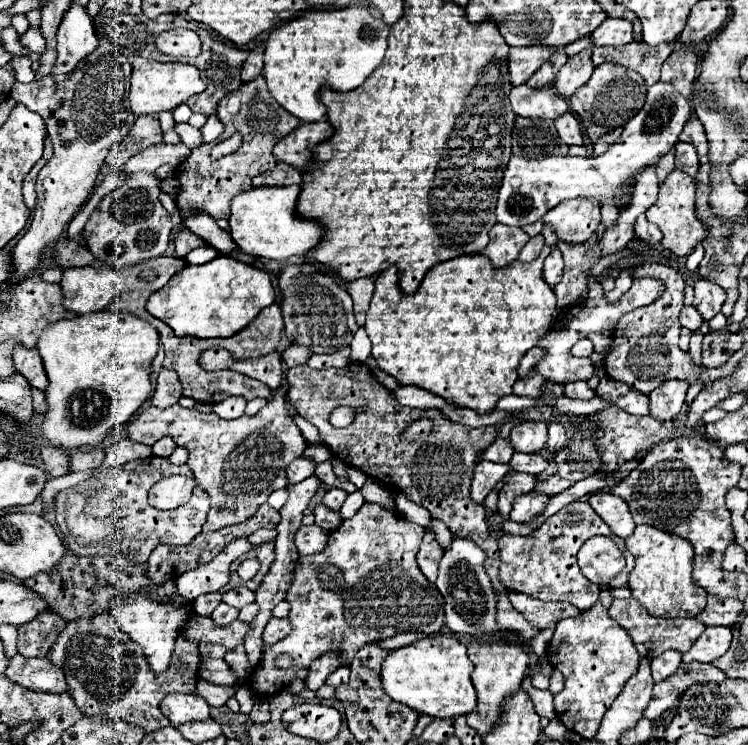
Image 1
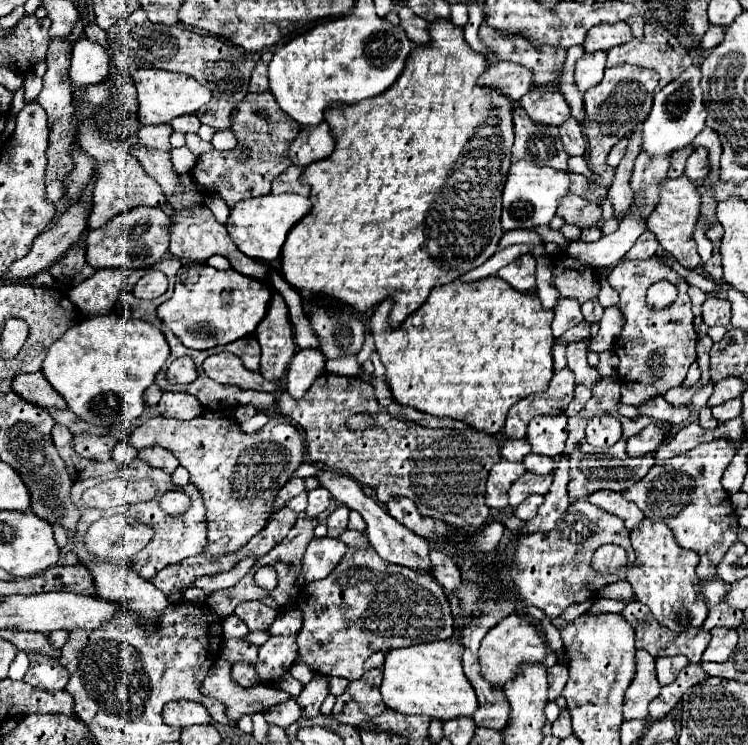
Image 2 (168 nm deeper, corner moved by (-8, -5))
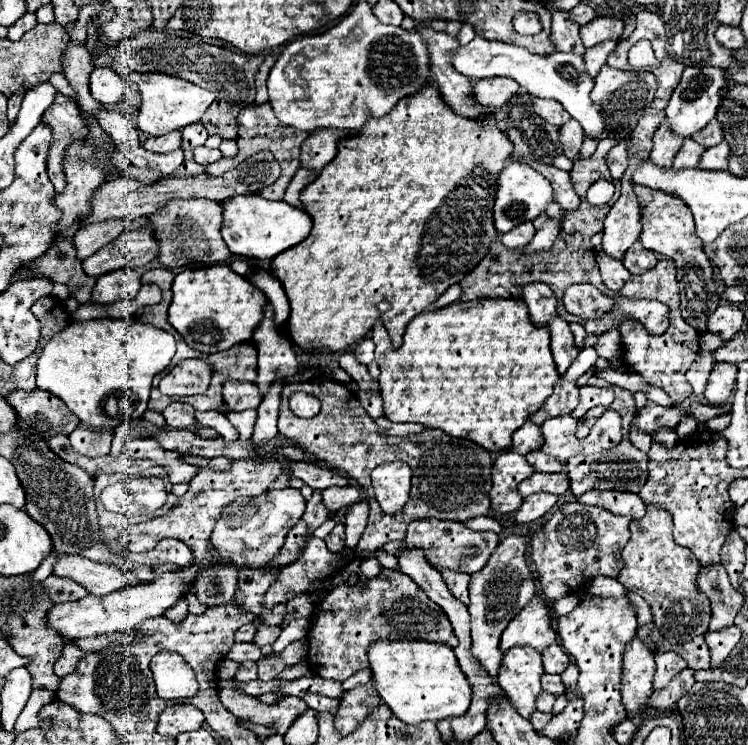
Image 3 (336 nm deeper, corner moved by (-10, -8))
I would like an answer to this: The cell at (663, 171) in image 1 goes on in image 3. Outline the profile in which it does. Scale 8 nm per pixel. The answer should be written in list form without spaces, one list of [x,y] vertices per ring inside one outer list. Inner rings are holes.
[[[685,140],[681,150],[677,152],[677,156],[673,160],[673,168],[677,168],[677,170],[681,170],[681,168],[695,168],[703,152],[705,152],[705,148],[701,144],[695,144],[693,140]]]

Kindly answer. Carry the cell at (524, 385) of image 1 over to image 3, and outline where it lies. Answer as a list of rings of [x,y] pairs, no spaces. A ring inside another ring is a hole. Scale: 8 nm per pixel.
[[[561,316],[551,318],[549,332],[551,332],[551,350],[553,350],[557,370],[559,370],[559,374],[565,374],[567,368],[571,366],[571,362],[575,360],[575,356],[579,354],[575,342],[573,342],[573,334],[569,330],[569,324]]]

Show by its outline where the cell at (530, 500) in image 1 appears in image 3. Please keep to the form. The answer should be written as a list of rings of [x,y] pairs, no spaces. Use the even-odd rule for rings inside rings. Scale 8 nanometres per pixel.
[[[533,494],[533,496],[523,500],[523,504],[519,506],[519,510],[515,514],[515,520],[519,524],[539,520],[555,506],[555,502],[557,502],[555,494]]]

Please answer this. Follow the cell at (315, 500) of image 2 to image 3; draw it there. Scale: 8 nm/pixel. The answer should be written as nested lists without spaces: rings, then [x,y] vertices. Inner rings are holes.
[[[347,486],[347,488],[327,488],[321,492],[323,504],[329,512],[337,512],[343,506],[353,506],[361,500],[365,500],[365,492],[359,486]]]

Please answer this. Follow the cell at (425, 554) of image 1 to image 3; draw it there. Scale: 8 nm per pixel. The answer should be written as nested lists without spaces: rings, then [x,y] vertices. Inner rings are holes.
[[[445,570],[445,572],[443,572],[443,580],[445,580],[447,588],[451,590],[451,594],[453,594],[457,600],[461,600],[463,604],[469,604],[469,592],[467,592],[469,576],[467,576],[467,574],[453,572],[453,570]]]

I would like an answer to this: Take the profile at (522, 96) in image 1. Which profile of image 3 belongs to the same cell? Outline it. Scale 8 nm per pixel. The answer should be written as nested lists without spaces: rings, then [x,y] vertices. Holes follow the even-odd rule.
[[[533,98],[533,110],[537,116],[541,116],[545,122],[563,126],[571,116],[567,116],[567,110],[555,102],[555,100],[543,100],[543,98]]]

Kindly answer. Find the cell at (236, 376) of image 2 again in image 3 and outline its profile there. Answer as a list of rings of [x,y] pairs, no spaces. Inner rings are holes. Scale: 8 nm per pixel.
[[[225,380],[223,382],[223,398],[229,410],[247,410],[257,408],[261,404],[261,392],[255,382],[237,382]]]

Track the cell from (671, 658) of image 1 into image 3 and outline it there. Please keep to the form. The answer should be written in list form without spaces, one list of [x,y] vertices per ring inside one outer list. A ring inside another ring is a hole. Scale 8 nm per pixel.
[[[673,652],[657,654],[655,662],[657,662],[657,672],[655,672],[655,680],[653,680],[655,690],[665,688],[673,676],[677,676],[681,670],[687,668],[687,662],[679,654],[673,654]]]

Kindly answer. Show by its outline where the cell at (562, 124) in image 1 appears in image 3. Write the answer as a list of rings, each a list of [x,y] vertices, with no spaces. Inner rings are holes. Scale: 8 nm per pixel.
[[[569,120],[567,124],[561,126],[561,130],[559,130],[559,142],[563,144],[563,154],[569,160],[579,158],[579,148],[581,148],[583,136],[585,136],[585,132],[583,132],[583,128],[579,128],[579,124],[575,120]]]

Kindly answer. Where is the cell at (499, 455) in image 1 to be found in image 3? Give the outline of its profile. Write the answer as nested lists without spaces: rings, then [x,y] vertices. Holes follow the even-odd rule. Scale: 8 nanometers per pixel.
[[[523,424],[515,434],[513,434],[513,442],[511,442],[511,452],[517,454],[529,454],[533,450],[539,450],[543,444],[543,436],[541,436],[541,428],[535,424]]]

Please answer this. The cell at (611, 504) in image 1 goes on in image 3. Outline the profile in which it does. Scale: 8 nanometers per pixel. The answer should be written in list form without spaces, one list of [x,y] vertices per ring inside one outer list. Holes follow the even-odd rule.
[[[593,490],[593,492],[585,492],[579,502],[583,504],[593,504],[593,506],[601,506],[613,514],[621,514],[621,516],[631,516],[635,520],[645,516],[645,504],[643,500],[633,494],[633,492],[615,492],[615,490]]]

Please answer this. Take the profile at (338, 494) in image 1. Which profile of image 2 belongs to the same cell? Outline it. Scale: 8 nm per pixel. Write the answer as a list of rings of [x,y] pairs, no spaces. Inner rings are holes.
[[[339,505],[325,521],[327,537],[339,537],[347,527],[347,519],[349,519],[349,509],[345,505]]]

